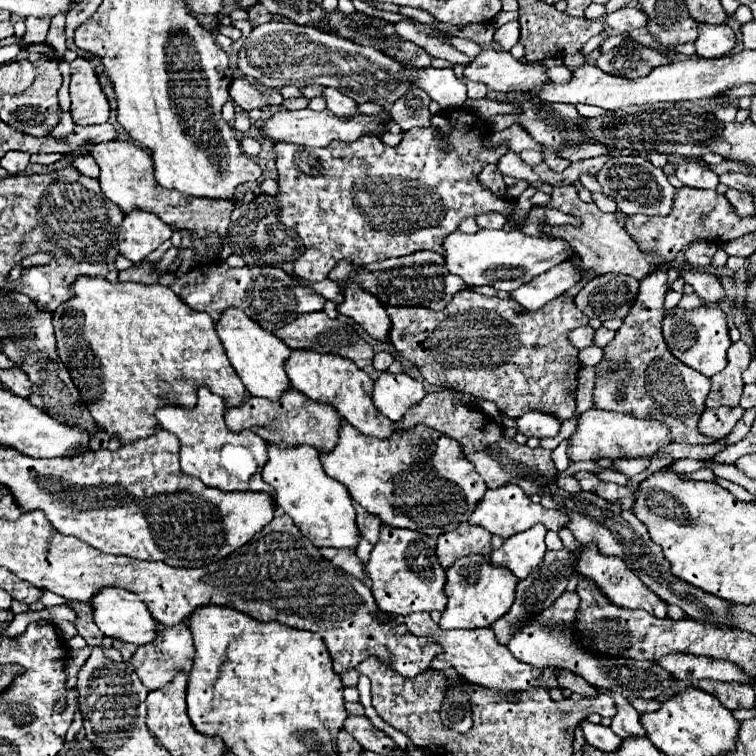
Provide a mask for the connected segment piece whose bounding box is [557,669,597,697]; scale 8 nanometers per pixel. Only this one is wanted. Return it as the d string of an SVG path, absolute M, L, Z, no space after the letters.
M557 669L557 677L561 677L561 689L569 689L573 693L579 693L581 697L595 697L597 689L589 685L583 677L577 677L575 673L565 673L565 669Z

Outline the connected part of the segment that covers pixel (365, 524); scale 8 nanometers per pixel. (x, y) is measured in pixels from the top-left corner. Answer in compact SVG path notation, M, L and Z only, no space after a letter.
M353 501L353 507L357 511L357 527L359 527L359 535L363 535L371 545L377 543L379 539L379 527L381 527L381 519L373 517L371 513L367 513L361 505L357 505Z

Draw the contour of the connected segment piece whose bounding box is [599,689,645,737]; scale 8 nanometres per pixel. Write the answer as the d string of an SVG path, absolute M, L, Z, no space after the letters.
M599 689L599 693L609 693L615 699L617 715L613 717L613 733L617 733L619 737L631 737L631 735L643 737L645 735L645 729L639 723L639 713L629 705L625 697L621 697L621 693L611 693L603 689Z

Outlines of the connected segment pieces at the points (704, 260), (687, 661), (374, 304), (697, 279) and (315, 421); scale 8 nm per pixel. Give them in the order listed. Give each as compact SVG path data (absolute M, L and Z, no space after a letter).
M697 241L697 243L691 243L687 247L685 257L687 257L689 265L705 267L705 265L711 263L711 257L713 257L715 251L717 251L717 243L713 243L713 241Z
M669 653L657 661L667 673L673 673L675 679L697 683L699 679L717 679L717 681L743 681L753 683L753 677L745 677L733 661L713 661L711 657L693 657L689 653Z
M345 285L343 301L337 305L337 311L355 319L375 339L387 341L389 317L385 307L371 293L357 289L357 285Z
M693 267L685 269L685 273L679 275L685 283L693 285L695 293L703 299L703 303L721 303L723 301L723 287L719 277L713 277L713 273L701 273Z
M287 389L279 401L265 401L263 397L249 395L239 407L225 409L225 421L231 431L251 429L261 439L283 447L291 445L313 445L319 451L329 451L337 445L337 429L341 423L339 413L331 405L309 401L301 391Z

